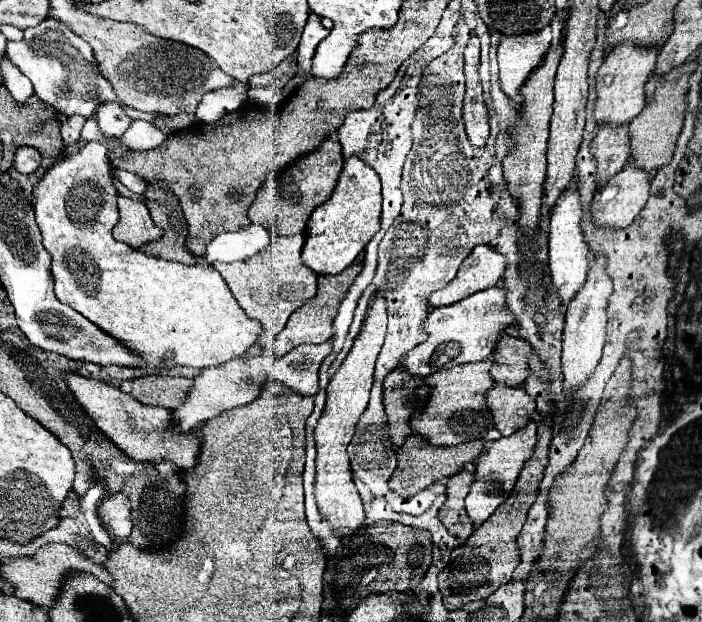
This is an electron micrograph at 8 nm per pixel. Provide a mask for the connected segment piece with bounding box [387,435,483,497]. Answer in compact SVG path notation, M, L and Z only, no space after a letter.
M409 435L405 439L403 447L397 449L397 467L395 467L395 471L393 471L393 475L389 477L387 483L389 483L391 491L401 495L401 497L417 495L419 491L423 491L431 483L455 475L463 467L463 463L477 459L481 451L483 451L481 441L461 443L457 447L435 447L435 445L427 443L427 441L423 441L419 435Z

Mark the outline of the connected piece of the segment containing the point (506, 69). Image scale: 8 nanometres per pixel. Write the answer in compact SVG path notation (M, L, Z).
M551 25L543 27L543 31L527 33L527 35L501 35L497 45L499 59L499 83L503 93L513 101L521 101L519 87L527 79L527 75L541 63L543 55L551 45Z

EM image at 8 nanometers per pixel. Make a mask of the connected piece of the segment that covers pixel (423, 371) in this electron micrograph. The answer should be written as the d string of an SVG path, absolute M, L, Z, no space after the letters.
M491 287L491 289L479 291L475 295L469 295L461 301L457 301L455 305L431 309L427 319L423 321L423 329L427 333L427 339L423 343L419 343L417 347L413 347L407 355L401 355L399 357L399 367L403 367L403 371L407 371L409 375L417 375L417 377L427 377L427 375L439 371L441 367L435 367L431 363L431 355L441 343L449 343L449 341L459 343L461 351L455 359L447 361L445 367L485 361L493 353L493 349L497 345L497 339L503 333L503 329L513 325L513 321L515 321L515 317L505 307L505 289L503 287Z

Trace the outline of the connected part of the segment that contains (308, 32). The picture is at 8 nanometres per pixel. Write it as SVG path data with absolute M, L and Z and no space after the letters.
M313 11L309 13L309 19L307 19L307 25L303 29L303 35L301 35L301 41L299 41L299 47L297 47L297 61L301 65L303 71L309 71L311 69L311 59L313 59L313 53L315 53L315 47L321 39L325 39L329 35L329 29L325 29L321 25L321 19L319 15L315 15Z

